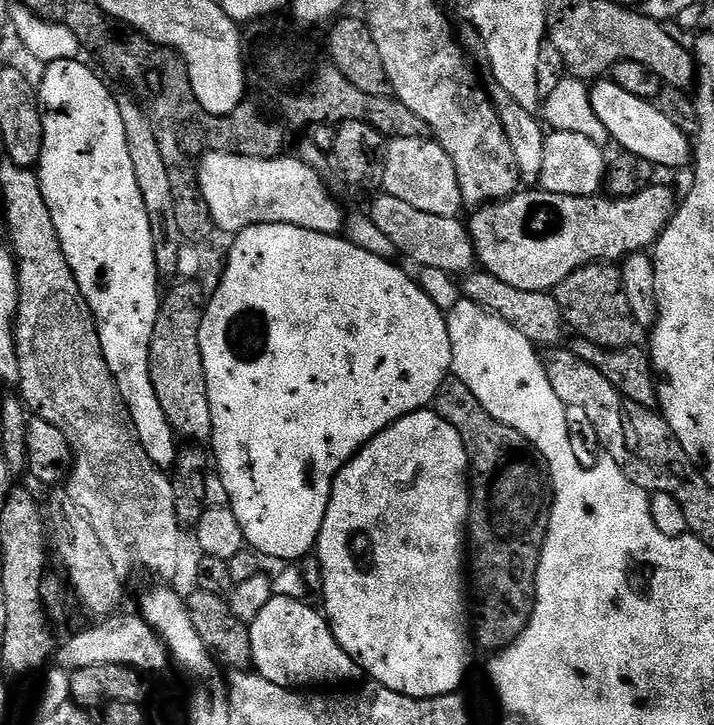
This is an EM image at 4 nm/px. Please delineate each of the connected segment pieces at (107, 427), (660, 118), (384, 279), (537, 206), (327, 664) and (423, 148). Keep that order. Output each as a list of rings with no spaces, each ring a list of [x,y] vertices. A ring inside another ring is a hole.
[[[13,167],[11,171],[12,185],[9,186],[4,200],[8,203],[6,213],[10,243],[19,263],[20,301],[18,302],[15,325],[17,354],[21,364],[21,378],[18,383],[19,395],[25,405],[39,419],[58,426],[58,430],[62,430],[66,434],[66,438],[72,447],[74,461],[72,474],[66,481],[66,491],[72,497],[72,501],[90,518],[90,526],[94,526],[94,534],[98,534],[98,542],[102,542],[102,546],[106,546],[106,554],[110,554],[116,569],[145,568],[146,571],[153,572],[156,576],[172,576],[176,572],[176,567],[180,564],[180,532],[182,532],[182,526],[174,514],[174,490],[172,489],[169,473],[163,468],[154,466],[154,462],[150,462],[149,456],[146,455],[146,450],[142,450],[142,442],[138,442],[138,430],[134,430],[130,410],[126,410],[126,406],[122,402],[122,394],[118,394],[118,382],[114,382],[114,374],[110,374],[110,366],[106,366],[106,358],[102,354],[102,342],[96,329],[96,319],[78,286],[78,282],[74,278],[74,274],[70,270],[70,266],[66,262],[66,254],[62,250],[62,242],[58,238],[58,230],[54,226],[54,218],[50,218],[46,198],[42,198],[39,175],[26,168]]]
[[[604,78],[599,82],[593,83],[590,91],[594,114],[598,116],[598,122],[602,122],[602,126],[606,126],[609,137],[613,141],[616,139],[625,153],[648,159],[652,165],[660,168],[661,166],[664,168],[680,168],[687,160],[689,163],[693,159],[694,148],[690,143],[689,133],[687,136],[687,131],[684,128],[674,126],[674,122],[670,122],[670,118],[666,118],[666,114],[662,114],[660,107],[653,101],[634,98],[634,94],[626,94],[626,90],[622,90],[622,86],[618,86],[610,78]]]
[[[259,224],[250,226],[246,230],[235,233],[232,249],[228,252],[228,261],[224,264],[224,273],[220,276],[220,285],[216,288],[216,293],[207,297],[204,306],[204,317],[202,318],[202,330],[200,331],[200,349],[202,350],[202,362],[206,370],[206,386],[208,387],[208,397],[210,398],[210,414],[212,415],[212,439],[210,441],[211,451],[214,453],[214,464],[218,467],[218,475],[222,480],[222,485],[229,494],[227,507],[231,508],[234,518],[238,518],[238,526],[242,526],[242,534],[247,547],[254,552],[259,552],[261,557],[272,560],[286,560],[282,562],[299,562],[315,549],[316,540],[320,537],[322,522],[326,518],[326,510],[330,502],[330,494],[334,486],[334,478],[344,469],[345,464],[360,451],[365,448],[372,439],[382,430],[389,428],[394,422],[398,422],[403,416],[408,416],[411,412],[418,412],[427,409],[433,403],[438,394],[438,390],[449,379],[452,371],[452,343],[448,333],[448,322],[445,313],[441,312],[438,306],[427,297],[427,294],[420,288],[415,279],[412,280],[396,265],[392,260],[378,258],[378,254],[370,254],[370,250],[362,250],[354,246],[352,241],[343,235],[318,234],[314,230],[302,230],[298,226],[289,224]]]
[[[659,182],[632,197],[615,198],[604,194],[567,196],[543,190],[517,190],[504,200],[475,209],[472,217],[467,217],[466,227],[476,251],[476,263],[483,271],[494,274],[498,282],[506,282],[506,286],[514,286],[518,290],[551,293],[570,274],[574,274],[574,270],[585,264],[620,262],[631,252],[651,249],[665,226],[672,221],[677,207],[678,196]]]
[[[273,595],[270,602],[266,602],[266,606],[258,614],[258,618],[254,618],[254,622],[248,629],[250,634],[250,650],[252,651],[251,667],[254,669],[257,676],[266,678],[266,682],[274,682],[274,686],[282,686],[283,688],[291,688],[293,690],[308,690],[313,686],[320,686],[316,684],[332,684],[328,686],[336,686],[339,680],[352,680],[358,676],[358,669],[354,661],[350,658],[350,654],[346,654],[346,650],[342,650],[342,646],[338,646],[338,638],[334,638],[332,627],[328,625],[328,621],[323,611],[314,609],[308,605],[304,600],[295,600],[294,598],[280,597]]]
[[[393,139],[387,145],[384,157],[386,174],[382,188],[387,195],[402,198],[402,202],[418,210],[426,210],[426,214],[461,215],[460,208],[465,207],[465,202],[458,190],[458,174],[454,174],[454,162],[450,162],[450,154],[446,154],[446,150],[442,150],[442,146],[435,140]]]

